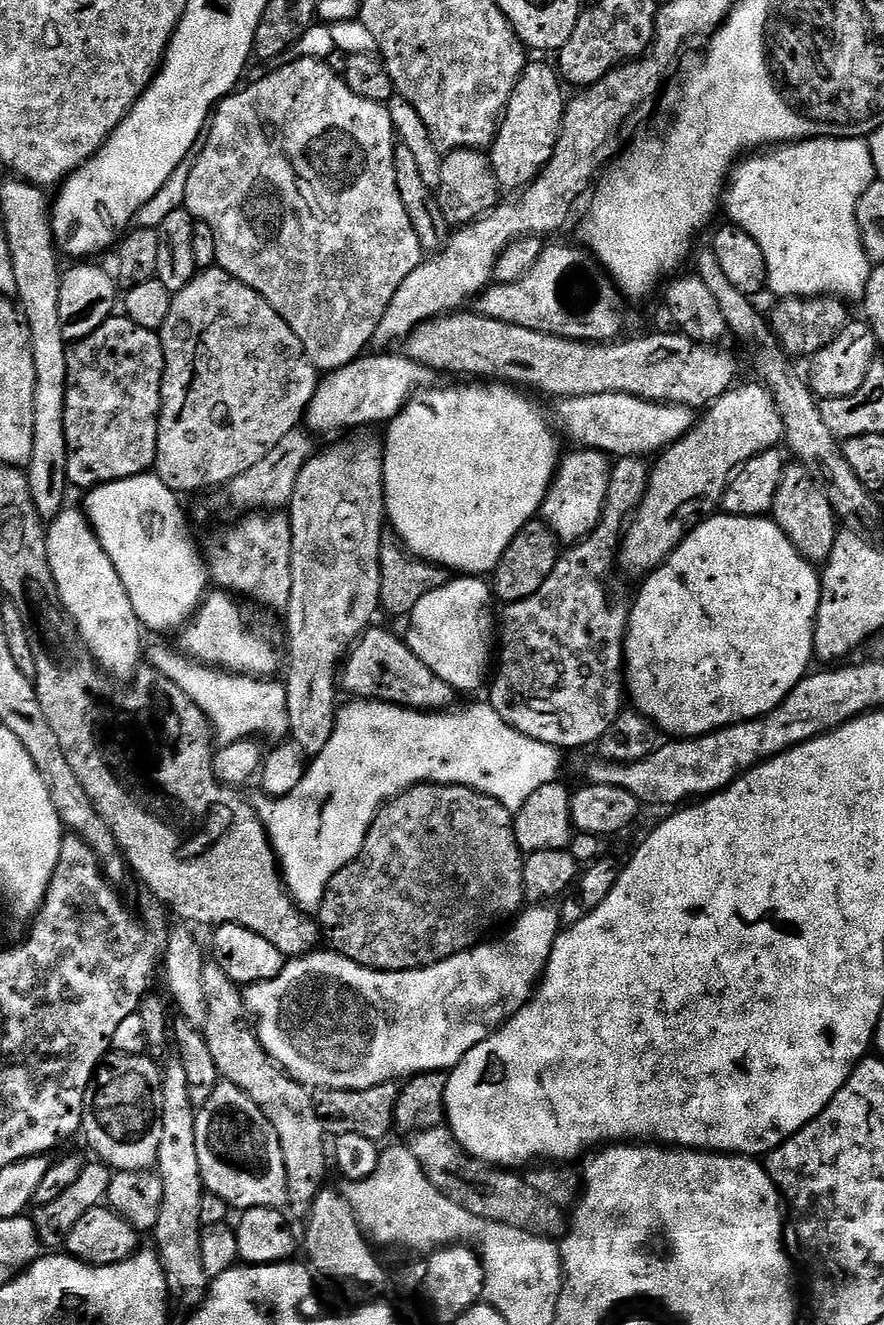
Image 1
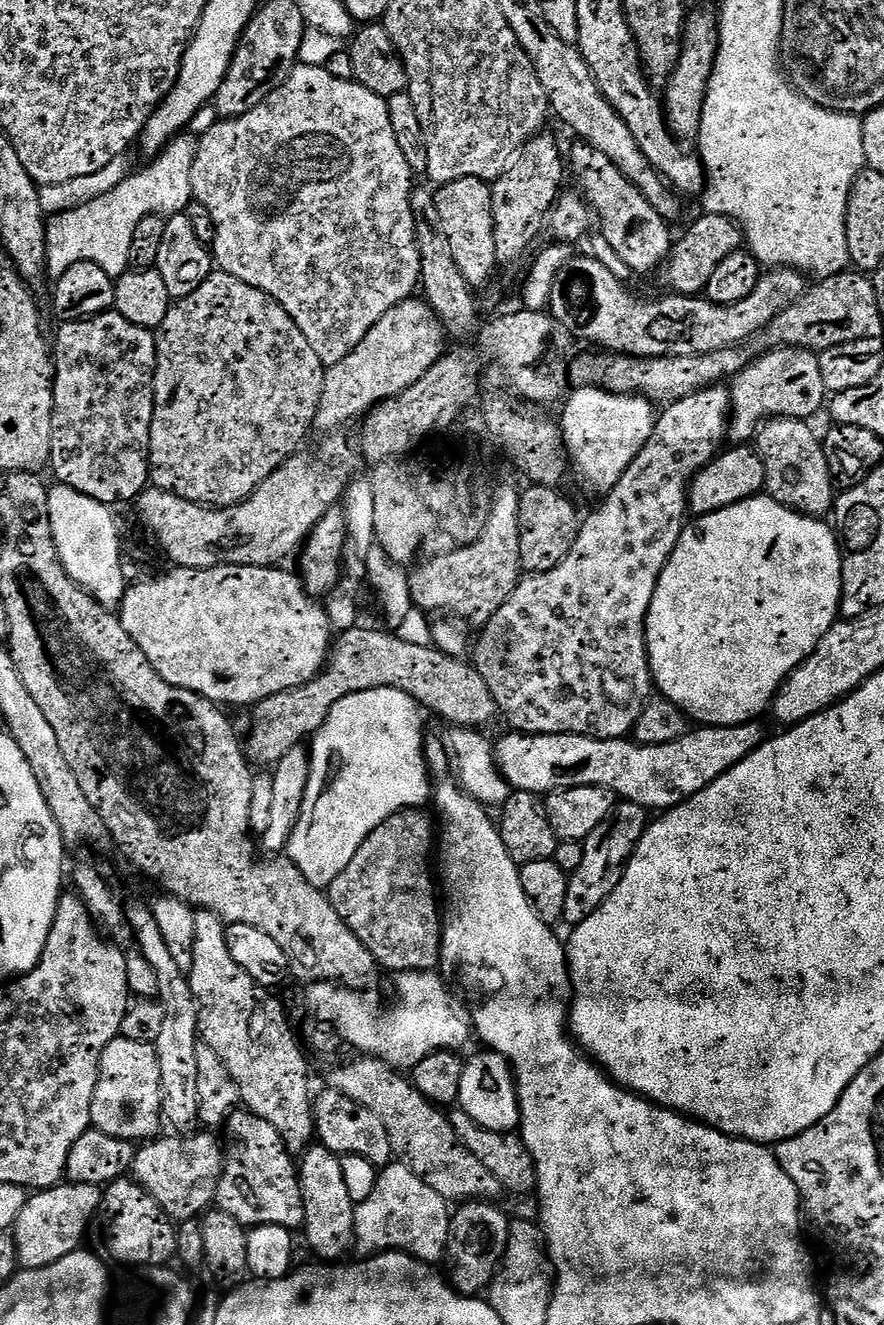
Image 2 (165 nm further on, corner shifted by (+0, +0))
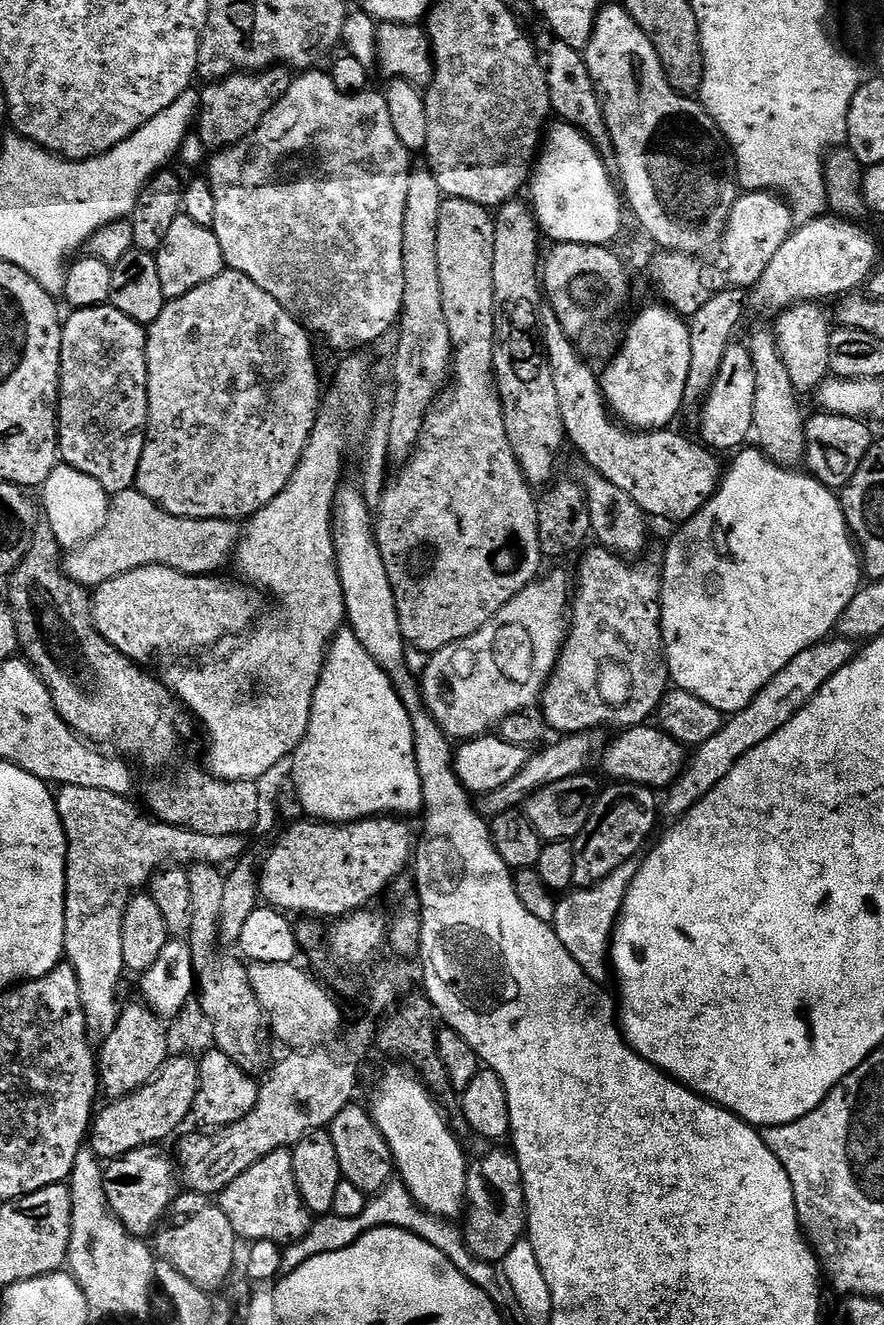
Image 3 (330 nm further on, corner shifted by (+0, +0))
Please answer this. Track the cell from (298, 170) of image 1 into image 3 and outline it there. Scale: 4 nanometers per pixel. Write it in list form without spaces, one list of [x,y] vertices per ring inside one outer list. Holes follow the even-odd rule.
[[[304,70],[293,79],[290,90],[282,94],[282,98],[262,118],[262,122],[242,142],[229,148],[221,148],[216,156],[207,161],[206,179],[214,190],[214,222],[211,229],[222,246],[225,265],[233,272],[246,274],[250,282],[258,282],[270,298],[274,298],[281,306],[295,316],[309,333],[321,336],[340,354],[352,354],[364,350],[367,344],[380,340],[388,331],[397,327],[402,310],[402,226],[406,222],[406,202],[410,194],[410,178],[414,171],[413,157],[398,142],[398,134],[394,134],[394,125],[390,123],[390,110],[386,110],[386,102],[379,91],[369,90],[357,96],[347,96],[334,86],[331,75],[327,71]]]

